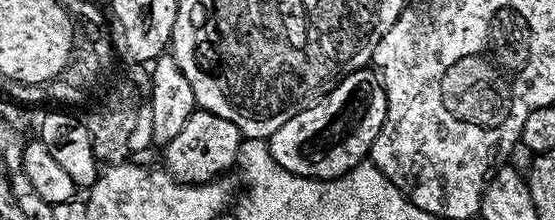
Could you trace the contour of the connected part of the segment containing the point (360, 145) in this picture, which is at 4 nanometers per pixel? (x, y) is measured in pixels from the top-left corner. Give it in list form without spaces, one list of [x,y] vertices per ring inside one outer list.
[[[357,67],[346,72],[341,80],[319,101],[308,105],[299,115],[287,119],[279,131],[268,138],[269,152],[280,165],[300,177],[315,177],[318,181],[330,181],[333,177],[341,177],[362,164],[372,154],[373,144],[385,122],[387,115],[387,97],[381,79],[369,67]]]

